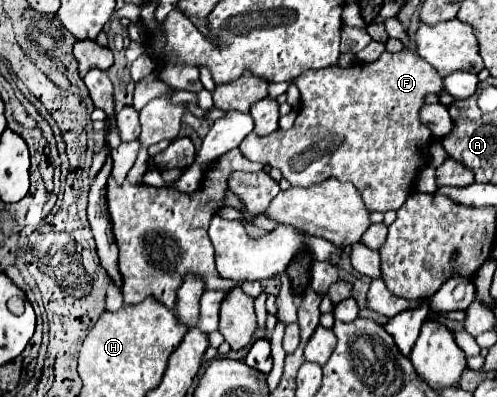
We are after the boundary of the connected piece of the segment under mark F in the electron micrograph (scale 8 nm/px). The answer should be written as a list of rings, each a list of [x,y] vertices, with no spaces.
[[[403,49],[403,51],[399,51],[399,53],[387,53],[387,51],[385,51],[385,53],[383,53],[377,61],[373,61],[373,63],[355,63],[355,65],[351,65],[351,67],[347,67],[347,69],[333,65],[333,67],[325,67],[325,69],[321,69],[321,71],[305,71],[305,73],[301,73],[293,83],[295,83],[297,89],[301,91],[301,111],[299,111],[299,115],[297,115],[297,119],[295,119],[295,125],[293,125],[291,129],[287,129],[287,131],[273,131],[273,133],[267,135],[267,137],[259,137],[259,135],[255,135],[255,133],[249,133],[249,135],[241,141],[241,145],[239,145],[241,153],[243,153],[249,161],[257,161],[257,163],[263,163],[263,165],[269,165],[269,167],[277,167],[277,169],[283,173],[283,177],[285,177],[293,187],[311,187],[311,185],[317,185],[317,183],[321,183],[321,181],[325,181],[325,179],[335,177],[335,179],[339,179],[339,181],[349,181],[349,183],[353,183],[353,185],[361,191],[363,201],[365,201],[365,205],[367,205],[369,211],[381,211],[381,213],[385,213],[385,211],[389,211],[389,209],[395,209],[395,211],[397,211],[397,209],[407,201],[407,197],[413,193],[413,183],[417,181],[419,171],[427,165],[427,159],[429,159],[431,131],[421,123],[419,111],[421,111],[421,107],[423,107],[423,103],[425,103],[425,97],[427,97],[429,93],[439,95],[439,93],[445,91],[443,77],[437,73],[437,69],[435,69],[431,63],[427,63],[425,59],[421,59],[417,53],[413,53],[413,51],[409,51],[409,49]]]

